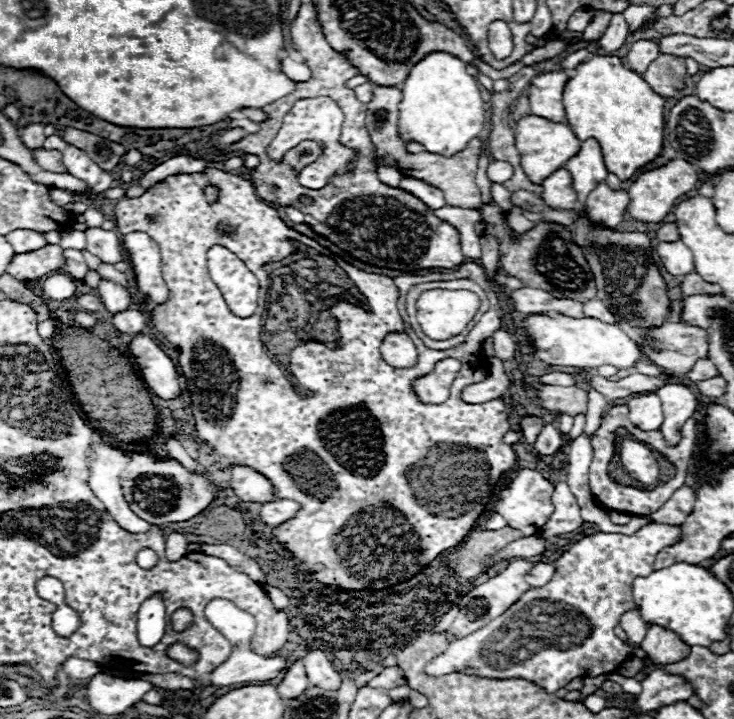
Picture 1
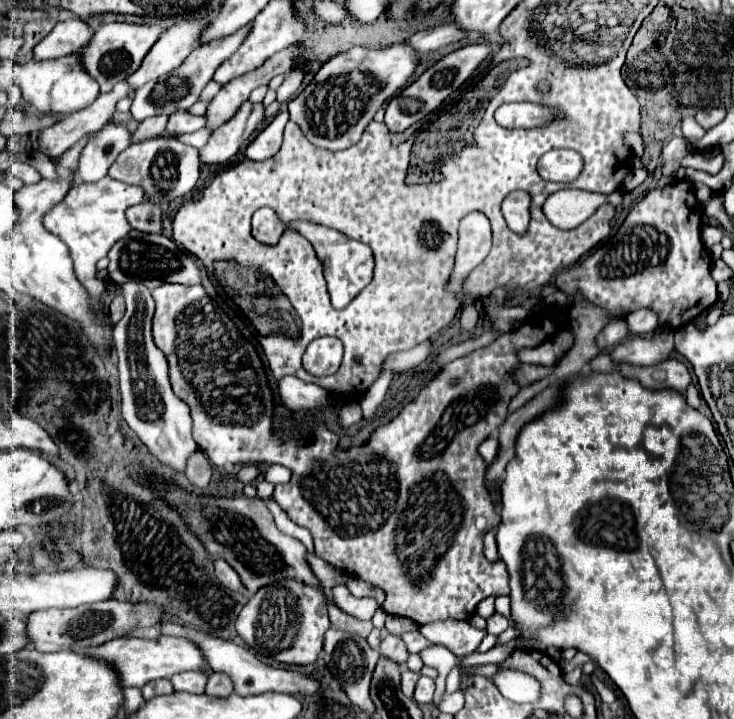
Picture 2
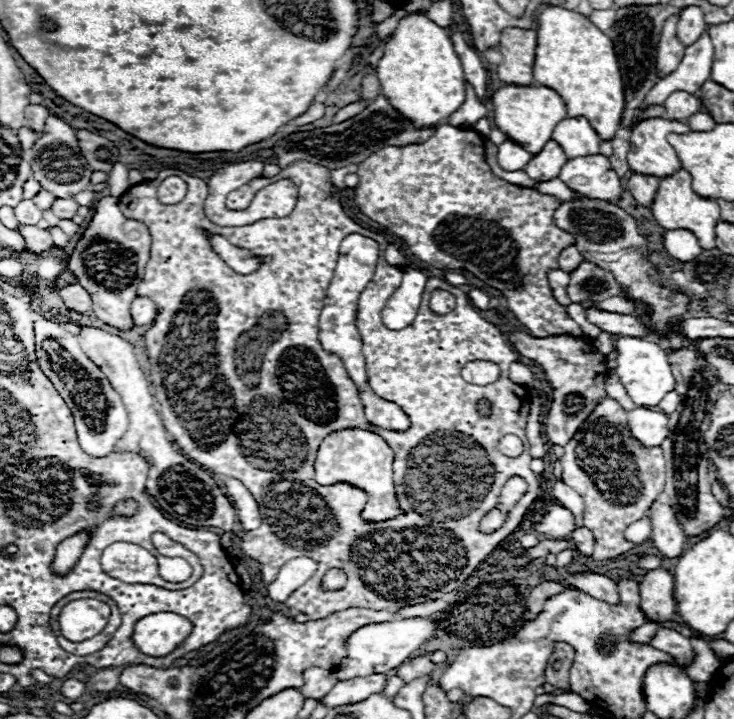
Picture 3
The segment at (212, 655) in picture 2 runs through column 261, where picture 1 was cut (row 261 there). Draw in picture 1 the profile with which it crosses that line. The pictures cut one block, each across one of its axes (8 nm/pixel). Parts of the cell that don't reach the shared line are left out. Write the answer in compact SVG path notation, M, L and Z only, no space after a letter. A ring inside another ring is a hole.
M682 240L678 242L660 242L656 246L656 252L662 258L662 264L668 274L672 276L686 276L694 272L694 258L692 252L686 248Z

